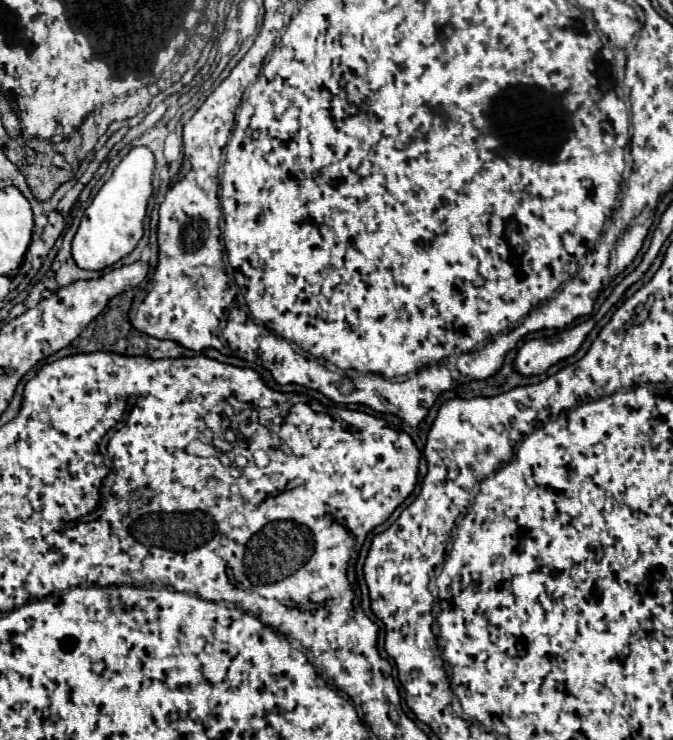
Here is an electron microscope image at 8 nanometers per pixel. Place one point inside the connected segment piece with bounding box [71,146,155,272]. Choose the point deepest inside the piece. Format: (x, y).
(112, 225)

